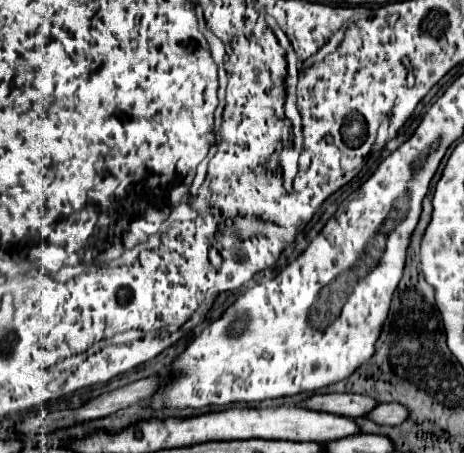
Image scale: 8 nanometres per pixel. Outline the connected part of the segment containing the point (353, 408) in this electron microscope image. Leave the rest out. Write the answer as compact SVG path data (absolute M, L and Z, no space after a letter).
M312 394L304 402L300 402L300 406L306 410L360 418L370 408L374 408L376 402L368 396L358 396L358 394Z

